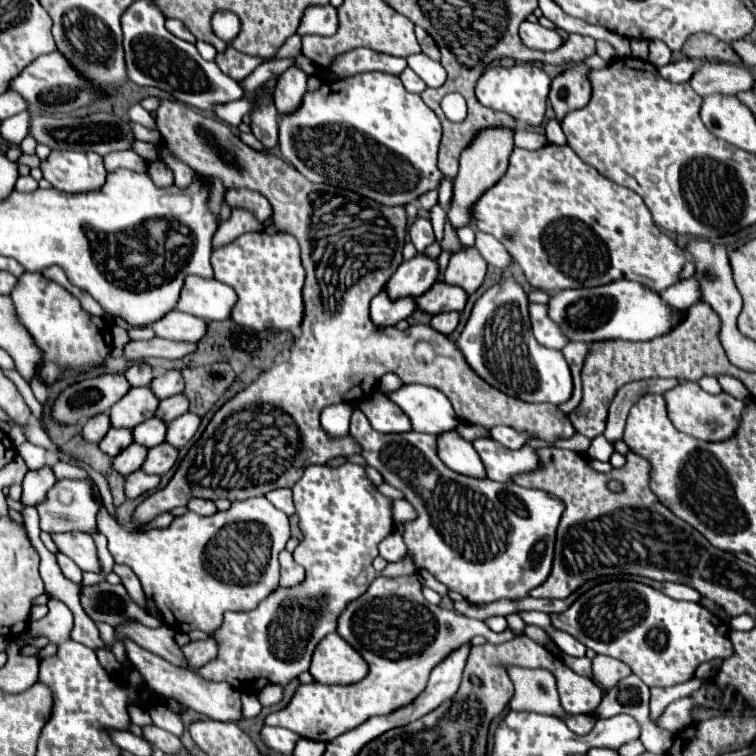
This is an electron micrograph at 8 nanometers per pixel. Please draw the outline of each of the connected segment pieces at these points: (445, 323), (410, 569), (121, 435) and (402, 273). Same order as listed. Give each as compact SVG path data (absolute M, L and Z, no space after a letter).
M449 311L449 313L437 313L431 319L431 327L437 329L437 331L441 331L441 333L445 333L445 335L453 333L455 327L457 327L457 323L459 323L459 313L457 311L455 313L453 311Z
M406 556L403 560L397 563L388 563L387 567L383 569L380 575L386 577L398 577L404 575L411 575L416 572L415 565L411 557Z
M111 427L109 433L105 435L105 439L101 439L99 447L107 455L115 457L123 449L127 449L131 443L133 443L133 429L117 429L117 427Z
M419 253L411 261L403 261L399 265L399 269L389 279L385 289L391 299L399 299L407 295L419 297L431 289L431 285L437 281L437 275L439 275L437 259Z

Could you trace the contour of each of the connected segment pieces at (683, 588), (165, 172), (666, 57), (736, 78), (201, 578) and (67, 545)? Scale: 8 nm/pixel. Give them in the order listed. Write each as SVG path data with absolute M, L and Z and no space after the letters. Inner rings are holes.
M663 583L661 585L661 591L665 595L669 595L671 599L679 599L679 601L693 601L693 603L699 603L701 601L701 595L691 589L689 585L681 585L681 583Z
M159 159L151 161L149 175L151 175L151 179L155 179L157 185L163 185L163 187L173 185L173 171L163 161L159 161Z
M651 39L649 41L649 57L648 61L655 67L663 67L671 61L671 49L659 41L659 39Z
M705 61L705 67L697 69L697 75L689 79L693 91L701 97L711 93L737 95L753 87L753 73L745 65L733 65L723 61Z
M253 497L245 501L235 501L231 509L219 511L211 517L199 517L197 513L185 513L175 517L169 527L153 529L147 533L131 533L115 519L109 517L105 507L99 515L99 531L109 541L109 551L115 563L129 565L139 577L145 595L157 605L164 623L173 629L173 617L177 625L187 625L187 629L199 629L209 635L217 631L223 623L225 611L249 611L257 607L269 593L279 585L279 551L285 549L291 537L289 519L283 511L273 507L265 497Z
M61 533L61 535L51 535L51 537L57 543L59 551L65 553L67 557L71 557L83 571L101 573L97 547L95 547L91 535L85 535L85 533Z

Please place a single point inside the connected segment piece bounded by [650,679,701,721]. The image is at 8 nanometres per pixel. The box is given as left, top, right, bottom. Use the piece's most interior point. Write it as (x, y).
(660, 698)

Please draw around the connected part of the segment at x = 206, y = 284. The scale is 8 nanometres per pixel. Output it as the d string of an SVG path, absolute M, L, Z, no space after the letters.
M191 275L185 279L175 309L201 319L217 321L229 319L235 301L237 295L231 287L219 283L217 279L201 279L197 275Z

